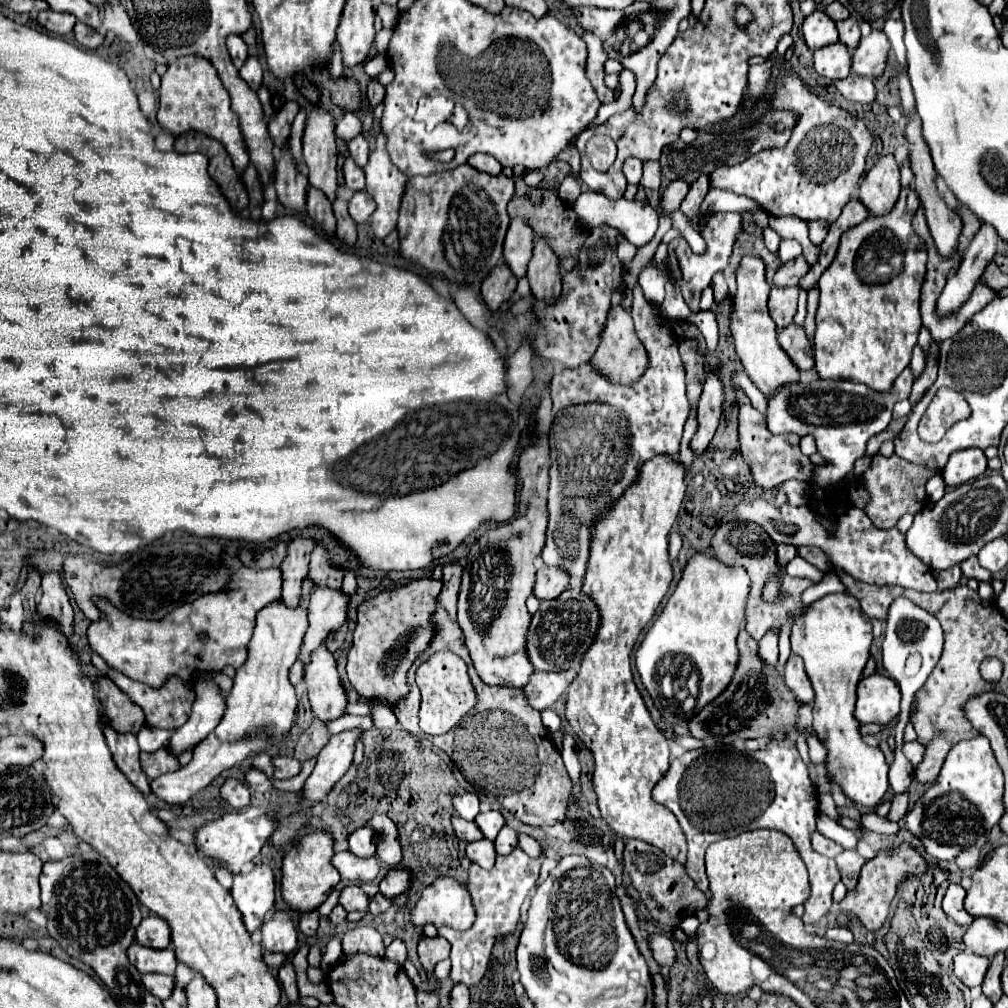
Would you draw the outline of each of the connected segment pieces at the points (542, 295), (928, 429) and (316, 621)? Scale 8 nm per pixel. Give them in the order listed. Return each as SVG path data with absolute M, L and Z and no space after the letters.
M539 238L535 242L533 258L527 268L527 278L531 284L531 292L537 300L553 302L561 294L561 262L557 254L553 254L551 246L545 242L545 238Z
M941 388L919 422L919 436L925 442L939 442L955 422L969 418L969 414L971 410L965 396L955 390Z
M315 588L307 602L307 618L309 628L299 652L299 660L303 664L309 664L313 650L325 644L327 636L347 622L347 596L343 592Z

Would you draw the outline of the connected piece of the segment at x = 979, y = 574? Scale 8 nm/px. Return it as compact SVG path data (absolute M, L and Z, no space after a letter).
M975 556L973 558L967 558L963 564L960 564L960 568L963 575L967 578L977 578L977 580L987 580L987 582L991 580L991 572L985 570L985 568L981 568L977 564Z

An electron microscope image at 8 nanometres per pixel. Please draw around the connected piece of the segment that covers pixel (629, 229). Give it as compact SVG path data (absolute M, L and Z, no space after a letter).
M583 192L577 198L577 202L573 203L573 208L581 220L581 225L585 228L595 228L595 226L601 226L601 224L607 224L611 228L617 228L631 244L635 244L637 248L645 246L657 232L657 222L659 222L659 216L657 212L647 204L647 202L637 202L637 200L625 200L625 198L619 198L619 200L611 200L599 192Z

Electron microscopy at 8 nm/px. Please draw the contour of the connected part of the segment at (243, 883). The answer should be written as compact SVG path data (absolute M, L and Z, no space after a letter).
M253 864L247 872L241 872L233 878L233 888L231 888L231 896L235 900L235 906L239 908L239 912L243 914L243 922L247 926L249 932L257 930L265 916L273 910L275 906L275 874L273 868L267 864Z

